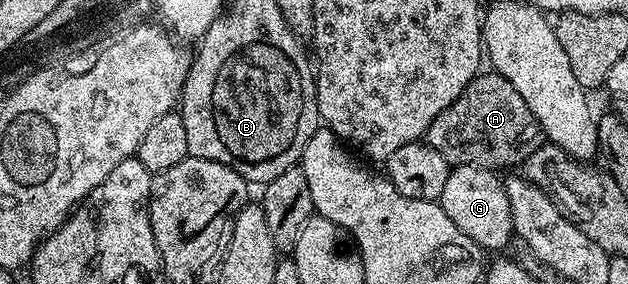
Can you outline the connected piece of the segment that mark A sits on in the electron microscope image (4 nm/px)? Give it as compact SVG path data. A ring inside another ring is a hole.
M481 72L464 89L462 96L430 124L426 141L446 159L449 167L484 166L500 172L503 166L519 167L532 153L541 134L534 112L530 112L526 100L518 96L518 88L500 74Z

